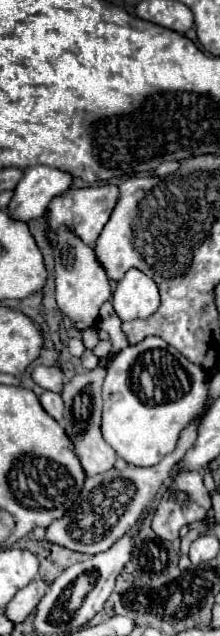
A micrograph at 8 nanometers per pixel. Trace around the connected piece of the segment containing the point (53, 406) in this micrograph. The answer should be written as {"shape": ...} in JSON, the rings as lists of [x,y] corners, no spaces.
{"shape":[[[45,391],[41,397],[41,405],[43,409],[55,419],[55,421],[61,421],[63,417],[63,399],[59,393],[51,393],[51,391]]]}

